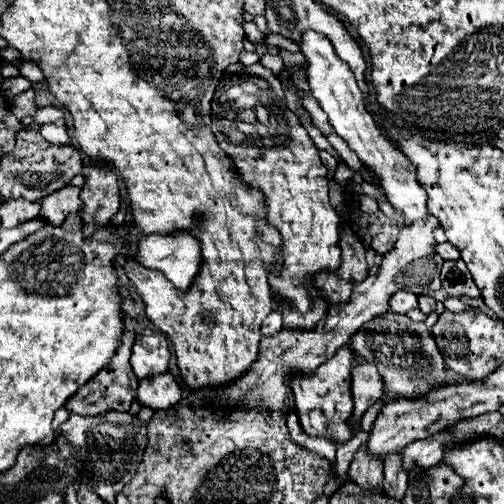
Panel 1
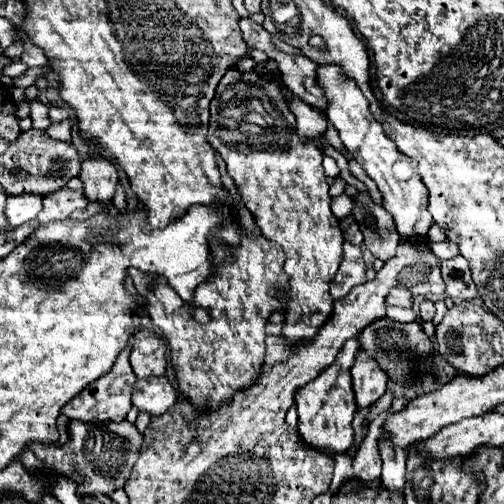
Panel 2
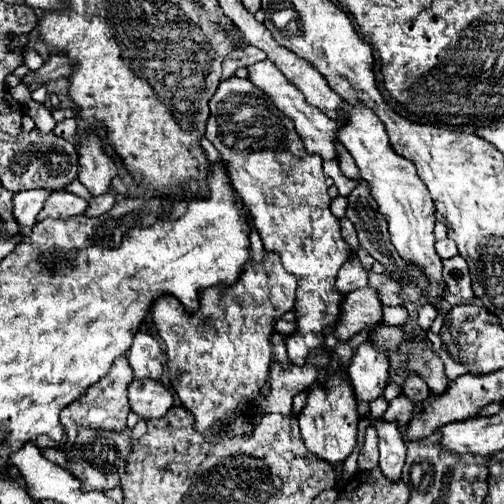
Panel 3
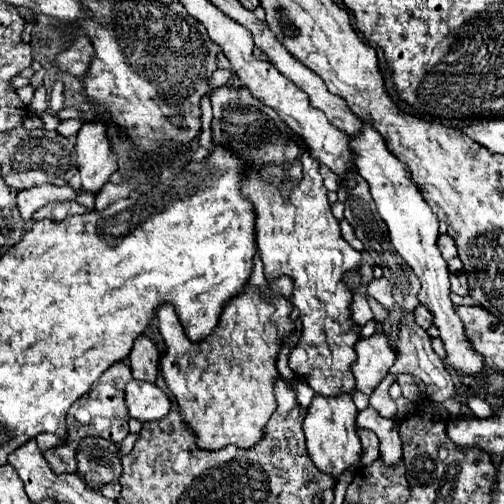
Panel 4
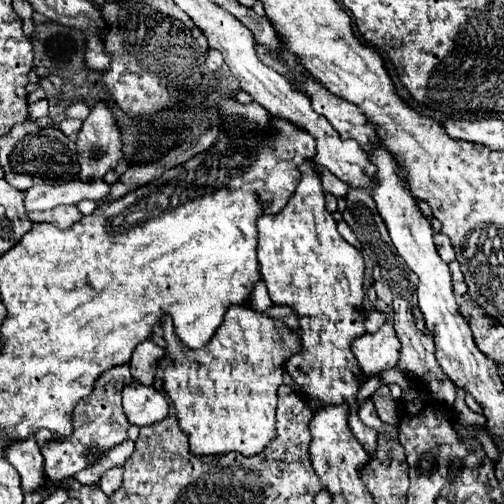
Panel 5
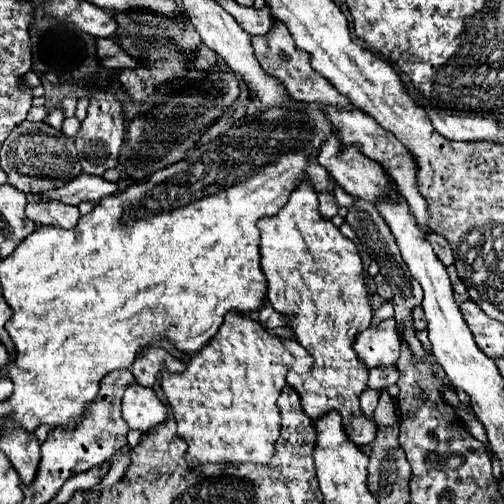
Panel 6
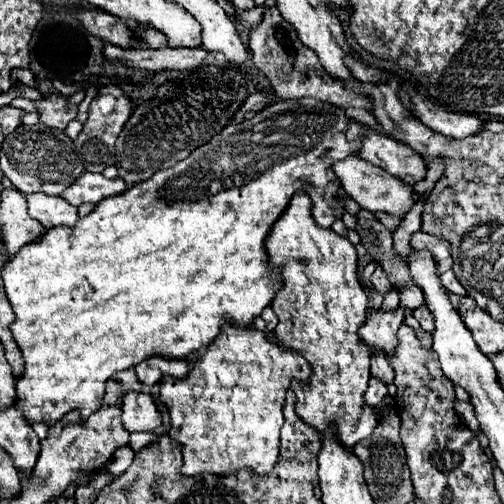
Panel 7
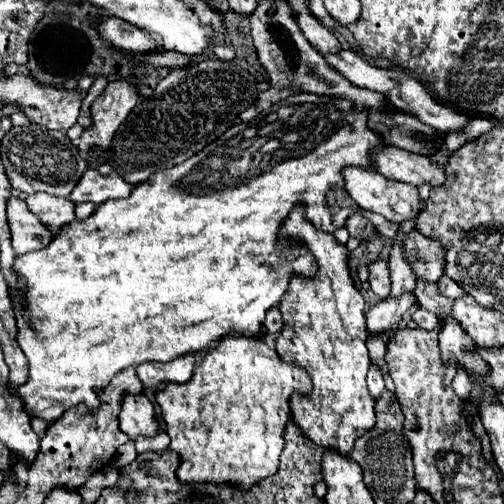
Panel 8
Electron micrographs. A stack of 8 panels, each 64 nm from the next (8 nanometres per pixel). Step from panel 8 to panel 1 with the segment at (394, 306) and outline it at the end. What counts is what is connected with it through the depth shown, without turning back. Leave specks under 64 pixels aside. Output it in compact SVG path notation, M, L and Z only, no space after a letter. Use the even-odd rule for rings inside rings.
M356 360L356 366L352 368L352 398L354 398L354 410L348 418L348 424L354 426L362 414L370 408L370 404L382 400L384 388L382 378L374 364L368 364L364 360Z

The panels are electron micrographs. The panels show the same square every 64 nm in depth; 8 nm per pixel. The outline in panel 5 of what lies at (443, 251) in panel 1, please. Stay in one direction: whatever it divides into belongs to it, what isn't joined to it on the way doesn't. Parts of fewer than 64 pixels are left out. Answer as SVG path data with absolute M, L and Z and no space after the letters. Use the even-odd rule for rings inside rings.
M438 232L438 234L434 236L434 242L436 242L436 248L438 248L442 260L444 260L444 262L452 262L452 260L454 260L454 246L452 246L450 238L448 238L446 234Z

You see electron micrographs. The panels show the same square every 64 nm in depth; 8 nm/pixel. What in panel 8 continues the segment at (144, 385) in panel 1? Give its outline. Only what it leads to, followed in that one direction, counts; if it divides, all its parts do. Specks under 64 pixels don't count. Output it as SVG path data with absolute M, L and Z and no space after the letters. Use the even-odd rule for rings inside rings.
M128 394L122 402L120 430L130 438L154 436L158 432L158 420L154 414L154 404L146 394Z

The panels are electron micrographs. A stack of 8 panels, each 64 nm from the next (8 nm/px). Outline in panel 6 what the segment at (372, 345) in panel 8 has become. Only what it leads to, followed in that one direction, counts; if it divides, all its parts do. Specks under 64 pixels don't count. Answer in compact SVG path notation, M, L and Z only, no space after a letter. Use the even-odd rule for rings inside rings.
M394 366L392 368L372 368L370 378L368 378L368 388L384 390L390 384L396 384L398 378L400 378L400 374L398 374L398 370Z

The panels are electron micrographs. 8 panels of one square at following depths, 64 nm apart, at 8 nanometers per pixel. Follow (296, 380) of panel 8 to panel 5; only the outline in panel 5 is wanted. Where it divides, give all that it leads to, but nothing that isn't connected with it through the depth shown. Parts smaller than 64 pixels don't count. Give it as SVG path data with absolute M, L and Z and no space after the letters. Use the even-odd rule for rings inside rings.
M244 302L244 304L232 304L228 308L228 312L224 314L224 320L220 324L220 328L216 330L216 334L212 336L212 340L200 348L200 350L192 350L188 348L182 340L178 340L176 332L174 332L174 324L172 324L172 318L168 314L164 314L162 318L162 330L164 330L164 340L166 340L166 356L160 360L160 366L162 366L162 372L164 372L164 390L166 394L170 396L170 400L174 402L174 408L176 408L176 416L178 416L178 424L180 428L188 434L190 438L190 450L192 454L198 454L198 456L204 456L204 454L222 454L222 452L230 452L230 450L236 450L244 456L252 456L252 454L258 454L264 450L264 446L268 444L268 440L272 440L276 436L276 422L274 422L274 416L276 416L276 390L278 386L282 384L282 368L280 364L286 362L292 354L300 352L300 338L278 318L272 318L268 316L266 312L262 310L254 310L250 302Z

